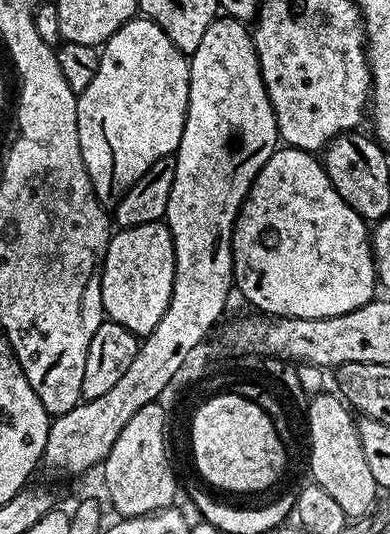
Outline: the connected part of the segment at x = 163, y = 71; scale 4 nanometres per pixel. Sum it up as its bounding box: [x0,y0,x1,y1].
[77,18,191,206]

